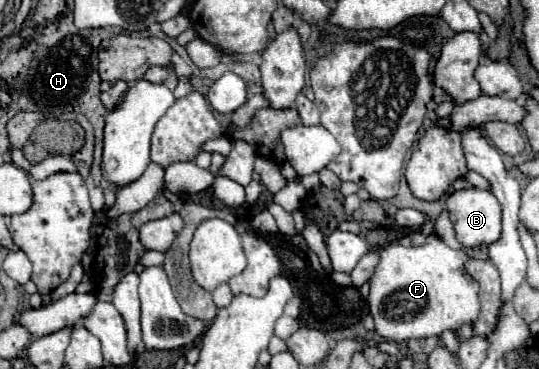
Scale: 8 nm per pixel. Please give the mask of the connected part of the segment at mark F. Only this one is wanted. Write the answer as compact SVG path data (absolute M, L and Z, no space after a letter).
M437 235L427 237L421 247L403 247L399 243L383 247L367 297L375 333L401 343L419 337L441 337L443 331L455 333L463 323L473 323L479 315L479 285L465 271L467 259L463 251L447 247Z

